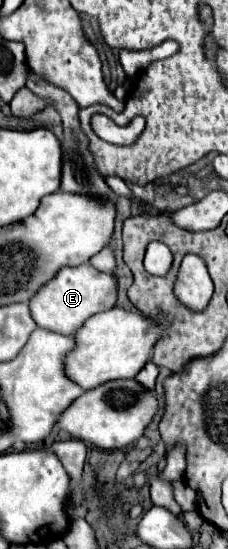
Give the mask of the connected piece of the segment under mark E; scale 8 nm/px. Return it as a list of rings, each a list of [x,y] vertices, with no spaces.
[[[83,264],[75,268],[61,268],[59,274],[35,294],[29,306],[37,326],[69,336],[75,334],[87,318],[113,308],[115,302],[117,302],[117,280],[111,274],[99,272],[91,264]]]

